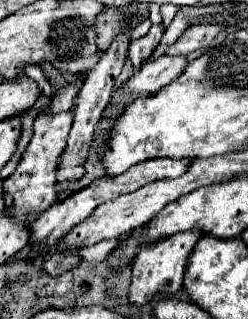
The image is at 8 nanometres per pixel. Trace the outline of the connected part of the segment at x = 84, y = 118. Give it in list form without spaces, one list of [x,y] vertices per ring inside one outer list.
[[[127,29],[127,31],[119,33],[119,35],[111,41],[109,49],[105,49],[105,51],[101,53],[99,63],[87,73],[87,79],[85,79],[85,83],[83,83],[83,87],[81,87],[81,91],[79,91],[79,99],[77,99],[77,105],[75,105],[75,111],[73,111],[73,113],[75,113],[75,119],[73,119],[73,127],[71,127],[71,131],[69,131],[69,139],[67,139],[65,153],[63,153],[63,157],[61,157],[63,163],[59,165],[59,171],[57,171],[57,183],[59,183],[61,187],[67,187],[71,181],[77,181],[77,179],[85,173],[85,169],[83,169],[81,165],[83,165],[83,163],[87,161],[87,157],[89,157],[89,145],[91,145],[91,139],[93,139],[93,133],[95,133],[95,125],[97,125],[99,119],[101,119],[101,113],[103,113],[103,109],[105,109],[105,105],[107,105],[107,101],[109,101],[109,97],[111,97],[115,79],[119,77],[119,73],[121,73],[121,69],[123,69],[123,63],[125,63],[125,59],[127,59],[127,47],[129,47],[131,31],[133,31],[133,29]]]

